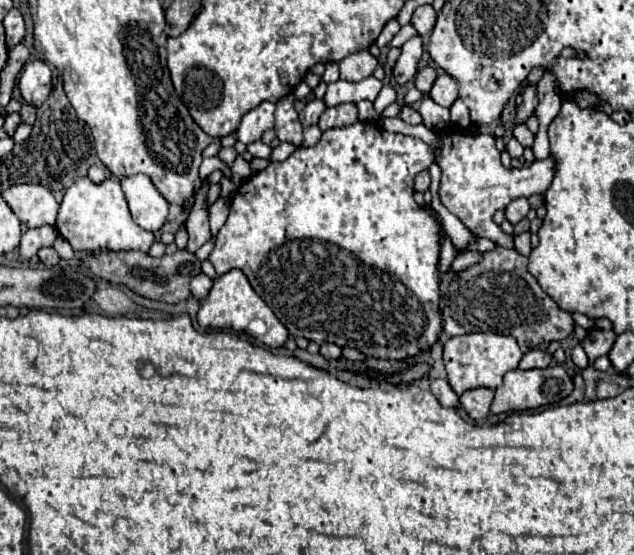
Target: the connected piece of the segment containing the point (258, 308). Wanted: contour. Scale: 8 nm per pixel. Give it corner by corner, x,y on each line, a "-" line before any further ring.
231,269
225,275
215,277
213,287
209,291
209,295
201,301
201,309
197,313
197,323
203,329
213,329
213,331
235,331
235,333
245,333
247,325
253,319
261,319
267,325
267,333
261,337
261,343
269,349
277,349
287,341
287,329
279,323
279,319
275,317
275,313
267,307
267,303
253,291
253,287
249,285
247,277
243,275
243,271
239,269

